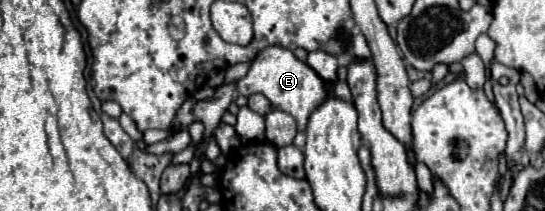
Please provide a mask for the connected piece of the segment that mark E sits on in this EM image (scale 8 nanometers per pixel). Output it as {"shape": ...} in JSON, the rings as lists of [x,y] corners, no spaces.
{"shape":[[[268,46],[264,50],[260,50],[254,58],[254,64],[250,64],[248,74],[236,82],[236,90],[242,96],[252,96],[252,94],[264,94],[268,98],[268,102],[272,104],[272,108],[288,112],[290,116],[296,118],[298,122],[298,130],[304,132],[310,114],[328,98],[328,96],[336,96],[342,100],[352,102],[352,94],[350,88],[344,80],[336,80],[334,86],[326,84],[306,62],[298,60],[294,56],[294,52],[282,48],[282,46]]]}

